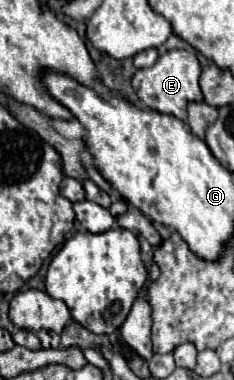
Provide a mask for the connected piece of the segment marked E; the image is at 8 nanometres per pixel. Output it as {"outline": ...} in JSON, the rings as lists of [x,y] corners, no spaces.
{"outline":[[[173,49],[173,51],[167,51],[165,55],[161,55],[153,67],[139,69],[133,75],[133,89],[145,107],[185,121],[187,103],[203,99],[203,93],[199,87],[199,77],[201,77],[201,65],[199,65],[197,55],[189,53],[185,49]]]}

